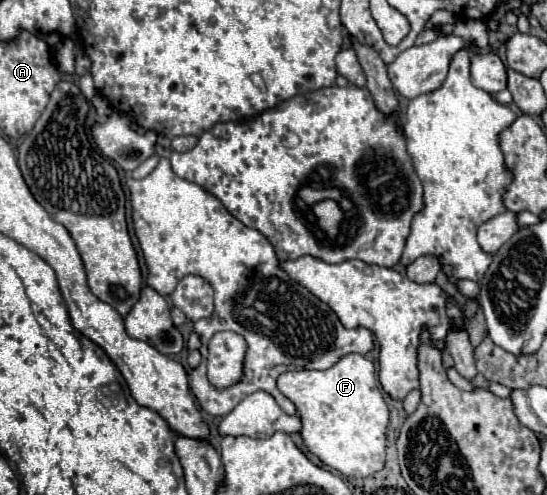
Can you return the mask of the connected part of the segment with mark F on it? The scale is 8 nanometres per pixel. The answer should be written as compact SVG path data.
M348 354L332 368L320 370L300 370L300 372L284 372L278 378L278 390L294 402L298 408L302 430L300 436L322 464L344 476L372 476L384 466L384 446L386 446L386 426L388 426L388 406L384 404L382 392L378 388L376 370L370 360L360 354Z

